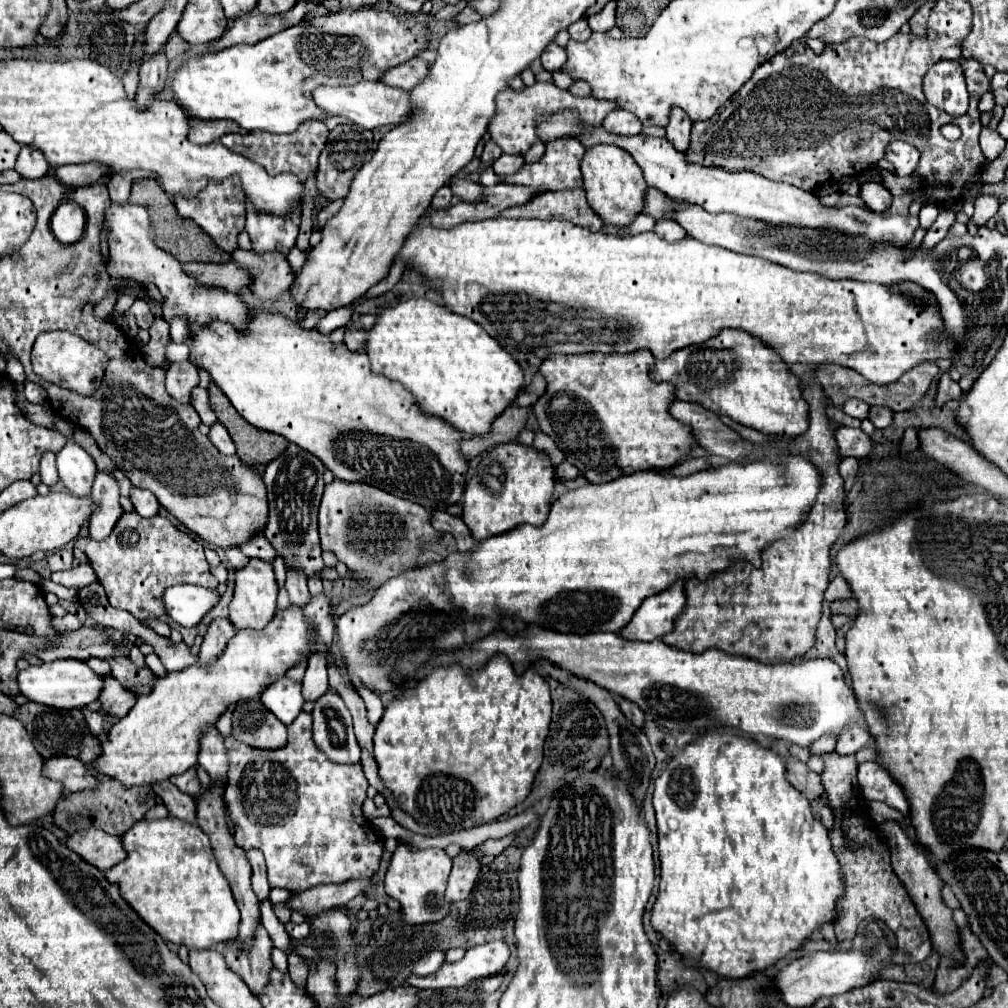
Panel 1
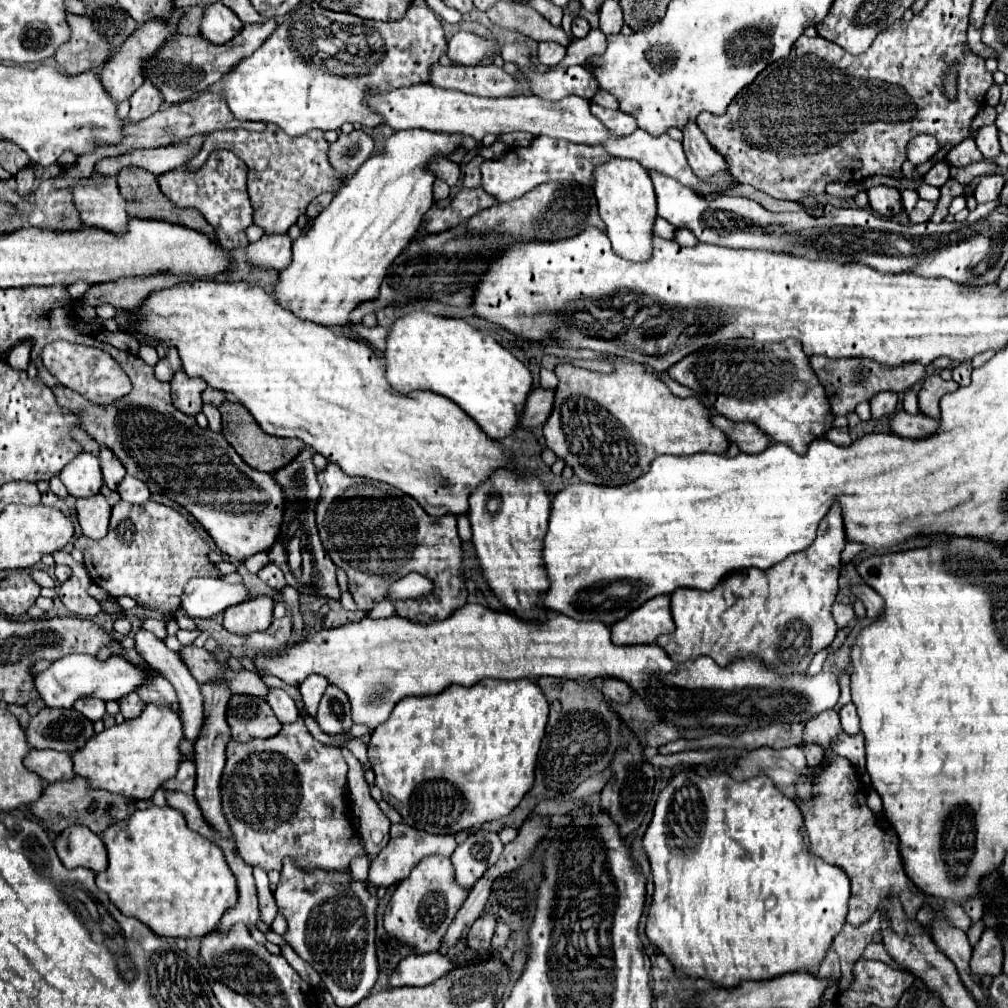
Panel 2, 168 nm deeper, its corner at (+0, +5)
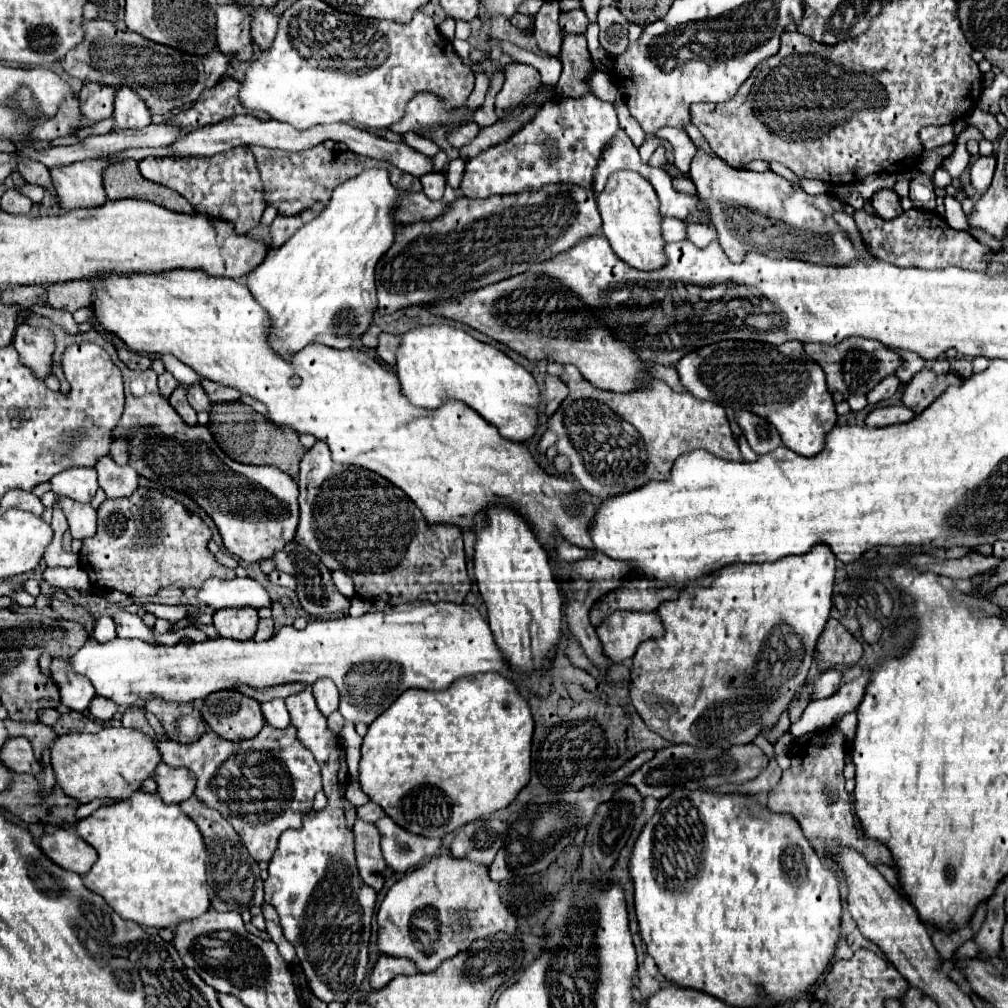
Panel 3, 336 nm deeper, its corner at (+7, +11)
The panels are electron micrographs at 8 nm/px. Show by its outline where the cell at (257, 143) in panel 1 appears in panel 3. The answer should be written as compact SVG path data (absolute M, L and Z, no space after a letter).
M322 143L318 147L310 147L310 149L298 151L298 153L286 153L286 151L278 151L278 149L266 149L266 147L250 147L250 151L256 157L266 205L276 207L280 215L298 215L300 211L308 209L314 201L328 203L328 199L332 195L332 187L340 185L342 181L346 181L374 165L386 167L390 171L390 179L394 185L408 187L408 189L414 187L414 191L422 191L420 179L416 179L404 171L398 171L396 167L392 167L388 163L380 163L380 161L356 155L352 151L330 151Z

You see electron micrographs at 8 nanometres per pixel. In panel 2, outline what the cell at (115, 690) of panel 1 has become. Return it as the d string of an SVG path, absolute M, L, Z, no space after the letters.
M129 693L127 697L123 697L123 701L119 701L119 705L121 705L121 715L125 719L135 719L145 709L145 703L139 699L137 693Z

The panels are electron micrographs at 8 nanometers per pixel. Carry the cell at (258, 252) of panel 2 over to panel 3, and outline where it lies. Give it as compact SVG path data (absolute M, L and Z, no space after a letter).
M278 215L272 225L270 225L270 247L272 249L278 249L284 245L284 241L298 229L302 227L302 221L298 215L292 215L292 217L282 217Z

